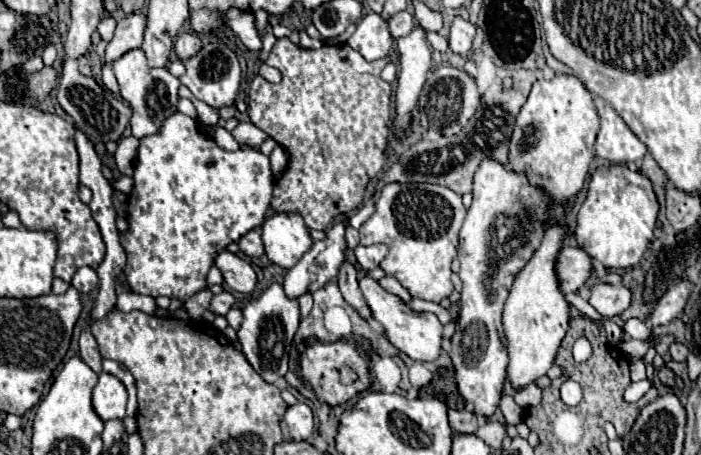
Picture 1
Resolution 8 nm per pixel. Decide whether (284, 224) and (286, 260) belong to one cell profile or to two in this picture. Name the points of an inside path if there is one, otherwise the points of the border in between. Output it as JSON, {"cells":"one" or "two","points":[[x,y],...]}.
{"cells":"one","points":[[288,242]]}

